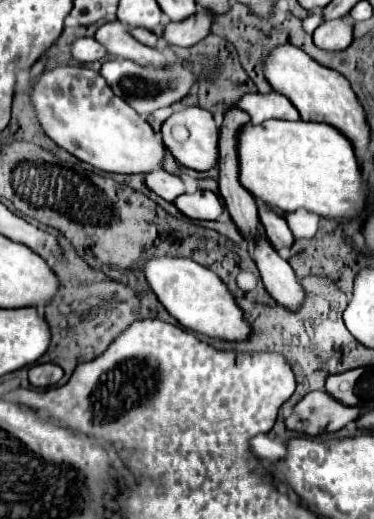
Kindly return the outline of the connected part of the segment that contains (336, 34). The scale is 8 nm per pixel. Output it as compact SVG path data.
M344 18L322 22L314 32L314 44L326 52L340 52L352 44L352 26Z

